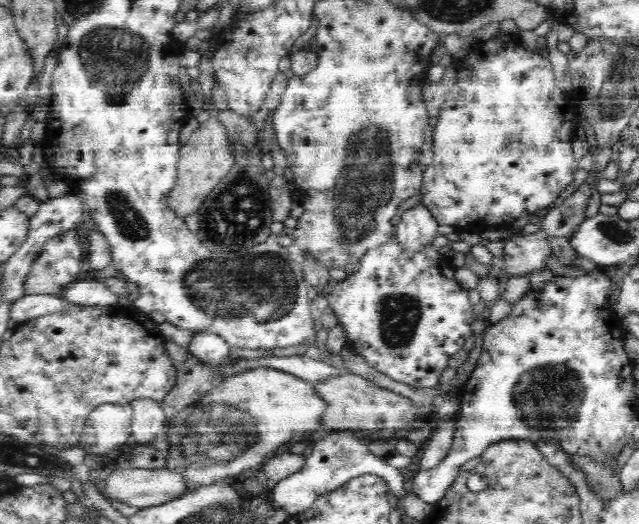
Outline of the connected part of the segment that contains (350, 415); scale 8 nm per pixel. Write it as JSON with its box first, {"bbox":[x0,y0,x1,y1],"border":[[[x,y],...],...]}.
{"bbox":[314,371,420,437],"border":[[[351,371],[340,377],[318,381],[314,383],[314,389],[329,404],[321,421],[322,431],[327,433],[336,430],[366,431],[366,429],[372,429],[372,431],[378,431],[378,435],[382,437],[390,437],[390,435],[396,435],[396,431],[400,431],[402,427],[408,427],[408,423],[412,423],[416,415],[420,415],[418,407],[408,397],[378,387],[370,380],[353,374]]]}

